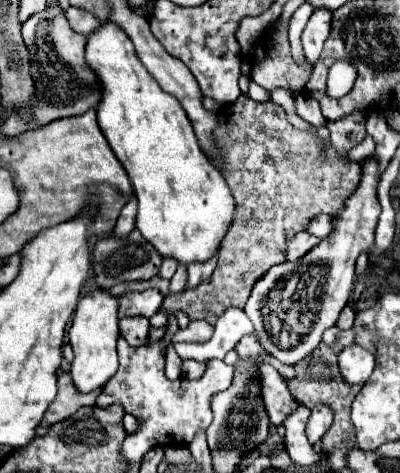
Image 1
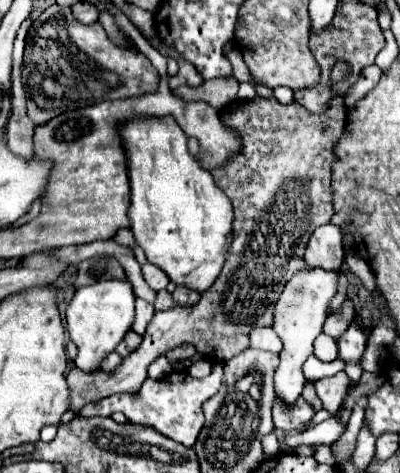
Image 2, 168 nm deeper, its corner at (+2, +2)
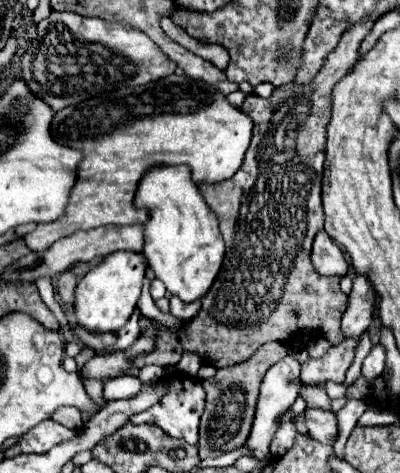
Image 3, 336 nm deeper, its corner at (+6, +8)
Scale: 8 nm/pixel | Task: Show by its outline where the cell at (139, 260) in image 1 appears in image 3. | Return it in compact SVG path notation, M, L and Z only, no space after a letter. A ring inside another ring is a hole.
M94 260L94 262L90 262L90 264L78 262L78 264L74 264L70 270L62 272L62 274L58 276L56 292L58 292L58 296L62 298L64 304L74 304L74 290L76 290L76 284L80 282L82 274L86 274L94 264L98 264L98 260Z

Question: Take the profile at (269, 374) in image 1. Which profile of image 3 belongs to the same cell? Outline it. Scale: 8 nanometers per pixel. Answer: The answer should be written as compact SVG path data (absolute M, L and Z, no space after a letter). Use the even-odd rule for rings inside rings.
M308 408L306 426L308 426L308 434L322 444L334 444L334 440L338 436L338 418L334 412Z

